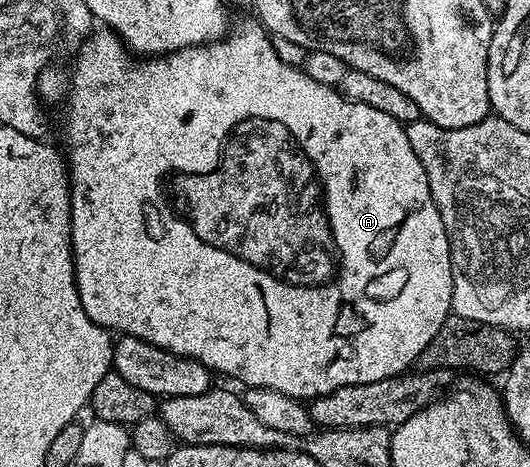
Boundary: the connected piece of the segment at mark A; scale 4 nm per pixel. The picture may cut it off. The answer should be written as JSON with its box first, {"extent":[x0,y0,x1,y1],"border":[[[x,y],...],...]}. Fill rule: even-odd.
{"extent":[64,22,452,402],"border":[[[251,22],[251,23],[252,23],[252,24],[244,24],[244,25],[242,25],[242,26],[241,26],[241,28],[240,28],[240,29],[238,29],[238,30],[237,30],[237,32],[235,32],[235,30],[232,30],[232,31],[229,31],[229,32],[228,32],[228,33],[227,33],[227,35],[225,35],[225,36],[224,36],[224,37],[223,37],[223,38],[221,38],[221,39],[218,39],[218,40],[213,40],[213,41],[211,41],[211,42],[209,42],[209,43],[207,43],[207,44],[200,44],[200,45],[199,45],[199,46],[197,46],[197,48],[179,48],[179,50],[177,50],[177,51],[176,51],[176,52],[169,52],[169,53],[168,53],[168,55],[167,55],[167,56],[154,56],[154,57],[151,57],[151,58],[144,58],[144,59],[141,59],[141,60],[139,60],[139,59],[137,59],[137,57],[136,57],[136,56],[135,56],[135,55],[133,55],[133,53],[132,53],[132,52],[131,52],[131,51],[129,51],[129,49],[127,49],[127,48],[125,48],[125,47],[124,47],[124,41],[123,41],[123,40],[121,40],[121,39],[120,39],[120,37],[119,37],[119,36],[117,36],[117,35],[116,35],[116,33],[115,33],[115,32],[113,32],[113,31],[111,31],[111,30],[96,30],[96,31],[93,31],[93,33],[92,33],[92,35],[91,35],[91,36],[89,36],[89,37],[88,37],[88,39],[87,39],[87,40],[85,40],[85,41],[84,41],[84,45],[82,45],[82,47],[81,47],[81,48],[80,48],[80,51],[79,51],[79,52],[77,52],[77,53],[76,53],[76,55],[75,55],[75,57],[74,57],[74,59],[73,59],[73,60],[72,60],[72,61],[71,61],[71,64],[72,64],[72,63],[73,63],[73,64],[72,64],[72,77],[70,77],[70,78],[69,78],[69,80],[68,80],[68,109],[66,109],[66,110],[65,110],[65,112],[64,112],[64,140],[65,140],[65,142],[66,142],[66,143],[68,143],[68,148],[67,148],[67,147],[66,147],[66,159],[67,159],[67,162],[68,162],[68,183],[69,183],[69,184],[71,184],[71,186],[72,186],[72,261],[73,261],[73,262],[74,262],[74,270],[75,270],[75,271],[76,271],[76,289],[77,289],[77,290],[78,290],[78,298],[79,298],[79,299],[80,299],[80,301],[81,301],[81,302],[82,302],[82,310],[86,310],[86,314],[90,314],[90,318],[91,318],[91,319],[92,319],[92,321],[94,321],[94,323],[96,323],[96,324],[97,324],[97,325],[98,325],[98,326],[102,326],[102,327],[103,327],[103,328],[106,328],[106,329],[109,329],[109,330],[111,330],[111,331],[112,331],[112,332],[113,332],[113,333],[116,333],[116,334],[123,334],[123,335],[126,335],[126,336],[133,336],[133,337],[134,337],[134,338],[142,338],[142,342],[150,342],[150,343],[151,343],[151,344],[153,344],[153,345],[154,345],[154,346],[158,346],[158,347],[159,347],[159,348],[164,348],[164,349],[166,349],[166,350],[167,350],[167,351],[168,351],[168,352],[173,352],[173,353],[174,353],[174,354],[178,354],[178,355],[179,355],[179,356],[184,356],[184,357],[185,357],[185,358],[186,358],[186,359],[187,359],[187,360],[197,360],[197,361],[198,361],[198,362],[199,362],[199,364],[204,364],[204,365],[205,365],[205,366],[207,366],[207,367],[208,367],[208,369],[209,369],[209,370],[211,370],[211,371],[212,371],[212,372],[213,372],[213,373],[216,373],[216,374],[219,374],[219,372],[221,372],[221,374],[222,374],[222,375],[224,375],[224,376],[233,376],[233,378],[234,378],[234,379],[236,379],[236,380],[241,380],[241,382],[242,382],[242,383],[241,383],[241,385],[244,385],[244,386],[247,386],[247,387],[250,387],[250,388],[269,388],[269,389],[270,389],[270,390],[278,390],[278,391],[279,391],[279,392],[281,392],[281,393],[282,393],[282,394],[286,394],[286,395],[287,395],[287,396],[289,396],[289,397],[290,397],[290,398],[294,398],[294,399],[295,399],[295,400],[298,400],[298,401],[301,401],[301,402],[311,402],[311,401],[313,401],[313,400],[315,400],[315,399],[316,399],[316,397],[317,397],[317,396],[325,396],[325,395],[326,395],[326,394],[330,394],[330,393],[331,393],[331,392],[333,392],[333,391],[334,391],[334,390],[338,390],[338,389],[339,389],[339,388],[341,388],[341,387],[342,387],[342,386],[354,386],[354,385],[355,385],[355,384],[365,384],[365,383],[366,383],[366,382],[382,382],[382,378],[390,378],[390,377],[391,377],[391,376],[398,376],[398,375],[401,375],[401,374],[403,374],[403,373],[405,373],[405,372],[407,372],[407,371],[409,371],[409,369],[411,369],[411,368],[412,368],[412,367],[413,367],[413,365],[415,365],[415,364],[416,364],[416,363],[417,363],[417,361],[419,361],[419,359],[420,359],[420,355],[421,355],[421,354],[422,354],[422,350],[426,350],[426,346],[430,346],[430,342],[431,342],[431,341],[432,341],[432,339],[433,339],[433,338],[434,338],[434,334],[438,334],[438,330],[442,330],[442,322],[446,322],[446,318],[447,318],[447,317],[448,317],[448,316],[449,316],[449,314],[450,314],[450,313],[451,313],[451,312],[452,312],[452,259],[451,259],[451,258],[450,258],[450,246],[449,246],[449,245],[448,245],[448,235],[447,235],[447,234],[446,234],[446,230],[445,230],[445,229],[444,229],[444,227],[443,227],[443,226],[442,226],[442,218],[441,218],[441,217],[440,217],[440,215],[439,215],[439,214],[438,214],[438,206],[437,206],[437,205],[436,205],[436,203],[435,203],[435,202],[434,202],[434,198],[433,198],[433,197],[432,197],[432,195],[431,195],[431,194],[430,194],[430,182],[429,182],[429,181],[428,181],[428,179],[427,179],[427,178],[426,178],[426,170],[425,170],[425,169],[424,169],[424,167],[423,167],[423,166],[422,166],[422,162],[421,162],[421,161],[420,161],[420,159],[419,159],[419,158],[418,158],[418,154],[414,154],[414,150],[413,150],[413,149],[412,149],[412,148],[411,148],[411,146],[410,146],[410,138],[409,138],[409,137],[408,137],[408,129],[407,129],[407,127],[405,127],[405,125],[403,125],[403,124],[401,124],[401,123],[400,123],[400,121],[399,121],[399,120],[395,120],[395,119],[394,119],[394,118],[390,118],[390,114],[382,114],[382,110],[374,110],[374,106],[362,106],[362,102],[354,102],[354,101],[353,101],[353,100],[347,100],[347,98],[345,98],[345,96],[344,96],[344,95],[342,95],[342,93],[341,93],[341,92],[339,92],[339,90],[337,90],[337,89],[336,89],[336,88],[335,88],[335,87],[333,87],[333,85],[331,85],[331,84],[323,84],[323,83],[322,83],[322,82],[314,82],[314,78],[310,78],[310,77],[309,77],[309,76],[308,76],[308,75],[306,75],[306,73],[304,73],[304,70],[303,70],[303,67],[292,67],[292,66],[290,66],[290,65],[287,65],[287,64],[286,64],[286,62],[282,62],[282,60],[281,60],[281,58],[278,58],[278,57],[276,57],[276,56],[275,56],[275,52],[274,52],[274,46],[273,46],[273,45],[272,45],[272,36],[271,36],[271,35],[269,35],[269,33],[268,33],[268,32],[267,32],[267,31],[265,31],[265,29],[264,29],[264,28],[263,28],[263,27],[261,27],[261,25],[260,25],[260,24],[259,24],[259,23],[256,23],[256,22]]]}

